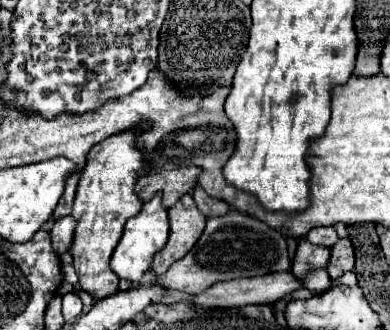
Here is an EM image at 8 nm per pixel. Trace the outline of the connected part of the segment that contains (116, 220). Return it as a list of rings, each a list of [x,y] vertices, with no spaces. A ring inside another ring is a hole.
[[[141,121],[141,125],[115,133],[109,139],[97,143],[89,151],[83,175],[79,179],[75,205],[71,213],[77,219],[75,241],[71,247],[73,267],[79,275],[81,289],[85,289],[89,295],[97,299],[113,295],[119,289],[119,277],[111,271],[109,259],[121,239],[125,221],[137,215],[143,207],[143,201],[135,193],[135,183],[141,177],[141,173],[147,171],[147,163],[143,159],[143,153],[137,149],[137,137],[147,127],[149,125]]]

